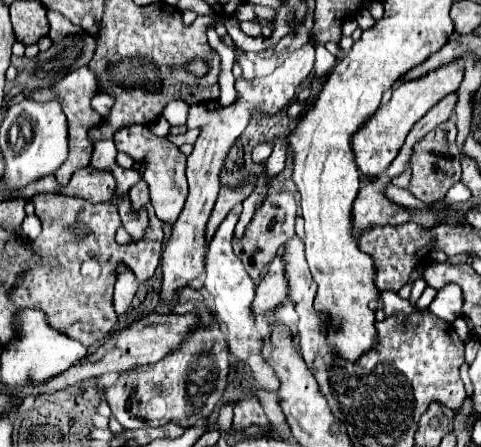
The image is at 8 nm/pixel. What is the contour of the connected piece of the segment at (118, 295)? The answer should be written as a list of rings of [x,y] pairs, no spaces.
[[[119,266],[117,284],[115,284],[115,312],[117,314],[127,312],[137,290],[139,290],[139,284],[135,280],[135,274],[127,266]]]

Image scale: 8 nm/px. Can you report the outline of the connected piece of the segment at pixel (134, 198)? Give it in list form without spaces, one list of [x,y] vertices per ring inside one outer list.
[[[139,180],[139,182],[129,190],[129,198],[131,198],[133,210],[143,208],[143,206],[149,202],[149,190],[147,190],[147,184],[145,184],[143,180]]]

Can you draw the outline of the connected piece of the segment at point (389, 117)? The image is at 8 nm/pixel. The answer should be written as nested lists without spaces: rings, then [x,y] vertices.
[[[451,62],[431,70],[429,74],[417,80],[399,84],[391,100],[387,104],[381,104],[379,112],[375,112],[375,116],[371,116],[371,120],[367,120],[367,124],[363,124],[363,128],[359,128],[355,136],[351,136],[351,146],[359,170],[367,176],[379,176],[381,172],[385,172],[385,168],[389,168],[389,164],[399,154],[399,148],[403,146],[403,140],[407,138],[407,132],[415,126],[415,122],[423,118],[443,96],[455,92],[461,80],[463,80],[463,68],[459,66],[459,62]]]

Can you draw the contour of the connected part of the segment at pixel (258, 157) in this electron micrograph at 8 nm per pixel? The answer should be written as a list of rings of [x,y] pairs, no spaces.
[[[271,142],[257,144],[257,146],[253,148],[253,162],[257,162],[257,164],[263,164],[263,162],[269,158],[269,154],[271,154],[271,148],[273,148],[273,144],[271,144]]]

